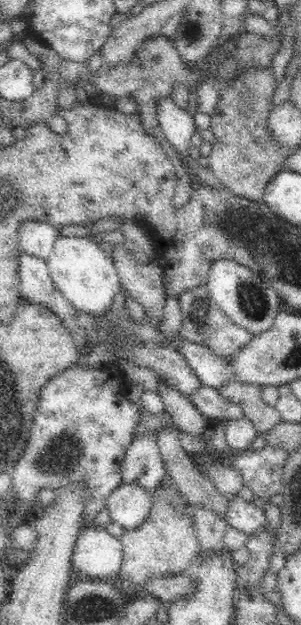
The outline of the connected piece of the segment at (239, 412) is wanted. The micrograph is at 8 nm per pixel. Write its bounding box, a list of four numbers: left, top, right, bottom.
[188,385,246,422]

